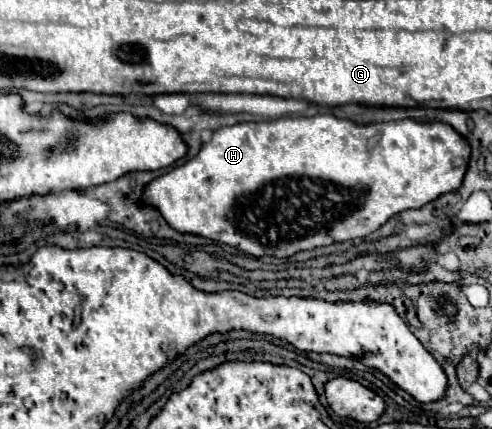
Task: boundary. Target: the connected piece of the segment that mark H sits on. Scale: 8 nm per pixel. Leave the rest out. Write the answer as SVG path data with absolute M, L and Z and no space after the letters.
M316 114L316 116L284 116L278 120L266 120L266 122L244 122L236 126L224 126L214 132L212 140L202 146L202 150L190 158L188 162L172 168L164 176L152 180L146 184L142 202L150 204L160 210L160 214L166 218L166 222L178 230L178 232L192 232L198 236L206 236L214 242L224 242L234 248L240 248L242 252L250 256L278 256L278 258L288 258L300 250L312 250L318 246L328 246L332 242L344 242L350 238L362 238L380 228L390 216L408 210L408 208L420 208L426 202L436 200L444 192L452 192L460 186L466 166L468 166L468 156L470 156L470 146L462 142L462 136L452 128L442 122L432 122L432 124L420 124L410 118L406 120L396 120L396 122L382 122L382 124L368 124L368 126L358 126L350 120L336 118L332 114Z

